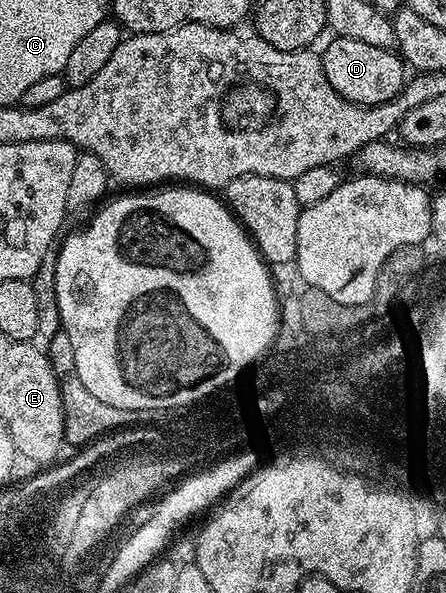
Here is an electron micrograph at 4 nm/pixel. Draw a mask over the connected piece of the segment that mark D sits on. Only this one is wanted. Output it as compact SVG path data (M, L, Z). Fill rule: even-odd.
M333 38L333 43L322 51L326 81L344 99L360 103L363 107L373 107L390 101L404 88L406 82L406 64L395 50L366 45L363 41Z

